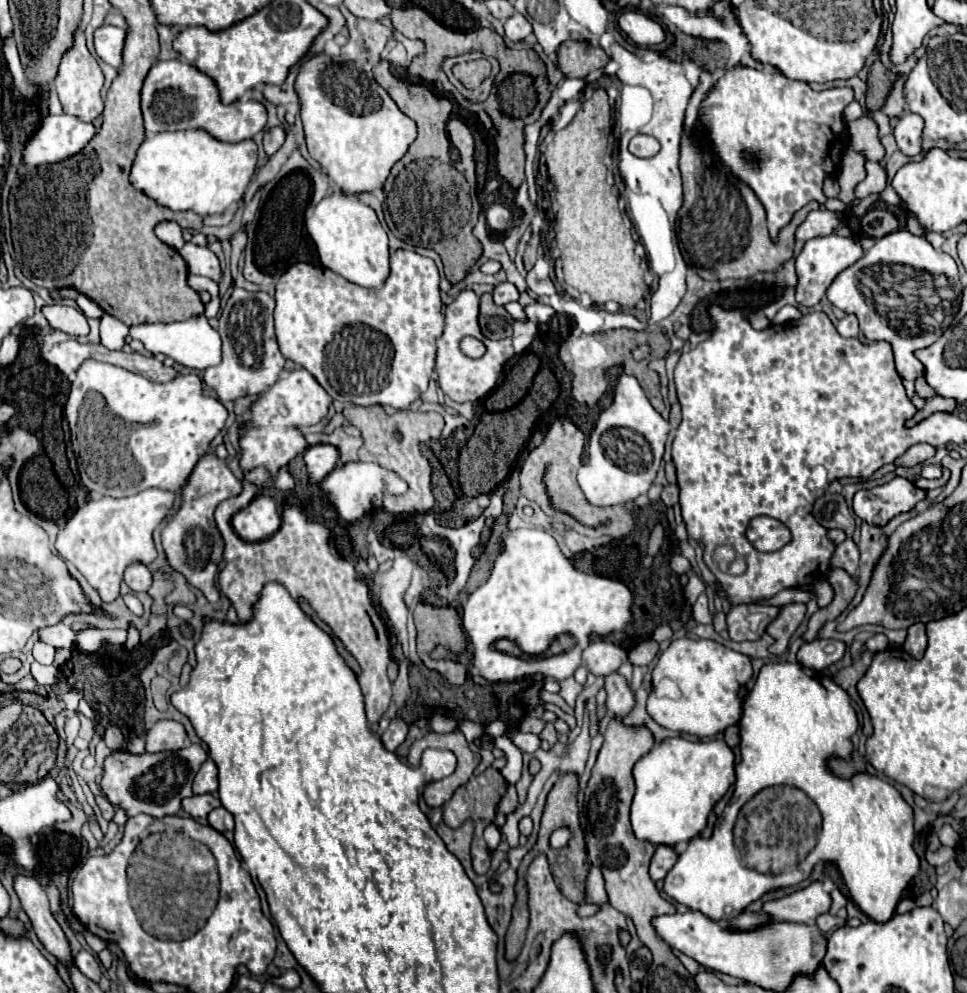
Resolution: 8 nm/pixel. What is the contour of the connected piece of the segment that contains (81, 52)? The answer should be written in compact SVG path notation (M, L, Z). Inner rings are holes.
M77 30L75 44L63 56L63 64L59 66L59 76L55 78L55 88L63 106L63 112L69 116L75 116L83 122L93 122L103 112L103 100L101 100L101 88L103 88L103 72L97 64L97 60L89 54L85 44L85 34Z

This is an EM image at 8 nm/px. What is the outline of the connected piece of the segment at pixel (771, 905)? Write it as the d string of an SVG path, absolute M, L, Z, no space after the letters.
M821 882L783 896L781 900L771 900L763 904L763 912L777 922L811 922L825 914L831 906L831 896L823 892Z

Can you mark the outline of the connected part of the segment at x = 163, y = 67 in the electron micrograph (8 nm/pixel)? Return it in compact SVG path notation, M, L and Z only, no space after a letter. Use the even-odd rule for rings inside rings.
M157 60L153 64L141 90L141 110L147 132L155 134L163 130L173 132L173 130L203 128L211 132L211 136L227 142L253 138L257 132L265 128L267 122L267 110L263 102L235 100L231 104L223 104L213 78L209 78L207 74L203 74L185 60L167 60L167 62ZM163 90L169 90L165 92L165 98L163 98Z

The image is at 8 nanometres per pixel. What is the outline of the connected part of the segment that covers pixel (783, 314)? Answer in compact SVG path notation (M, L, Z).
M783 306L779 312L777 312L777 316L773 318L773 322L775 324L785 324L785 322L791 322L791 320L799 320L803 314L799 312L799 308L795 308L795 306Z

